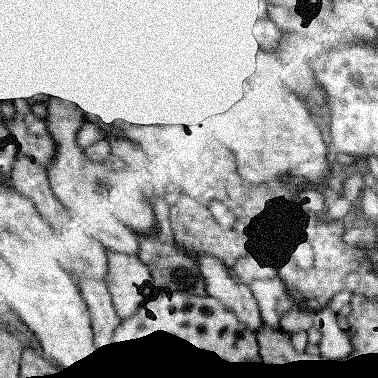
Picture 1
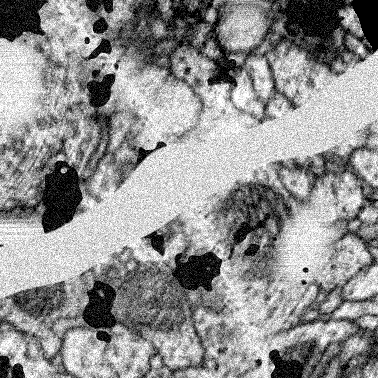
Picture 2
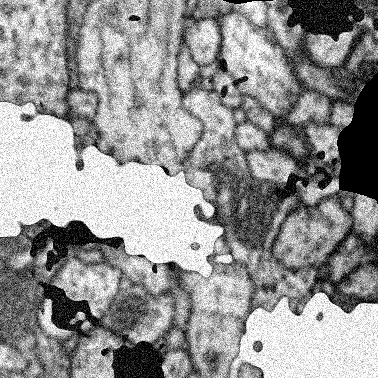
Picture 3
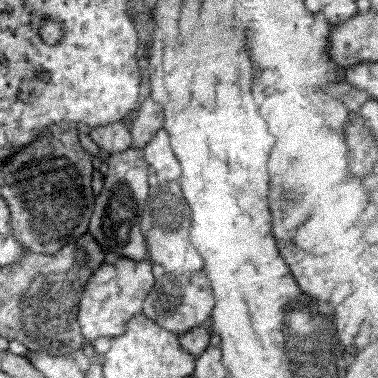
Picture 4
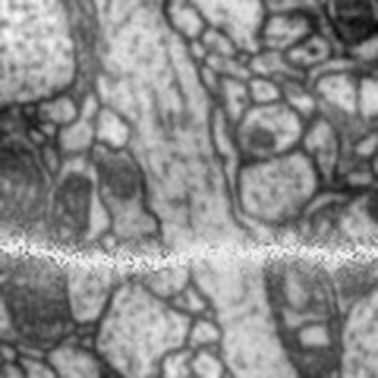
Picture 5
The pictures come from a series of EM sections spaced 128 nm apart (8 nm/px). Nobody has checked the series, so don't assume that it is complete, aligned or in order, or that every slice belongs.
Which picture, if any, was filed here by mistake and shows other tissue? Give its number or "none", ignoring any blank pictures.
1

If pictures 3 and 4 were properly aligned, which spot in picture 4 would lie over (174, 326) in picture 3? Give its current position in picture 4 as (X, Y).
(209, 325)

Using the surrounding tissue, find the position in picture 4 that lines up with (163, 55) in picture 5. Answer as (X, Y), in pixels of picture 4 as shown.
(221, 80)

